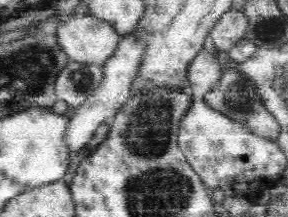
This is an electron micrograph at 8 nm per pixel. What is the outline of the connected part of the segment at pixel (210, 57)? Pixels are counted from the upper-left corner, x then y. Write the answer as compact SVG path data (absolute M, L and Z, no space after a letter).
M203 47L189 67L188 89L186 92L194 100L199 100L204 94L212 92L221 76L222 66L220 66L220 62L213 53Z

